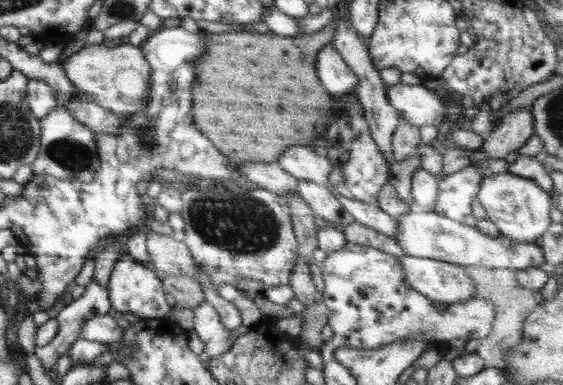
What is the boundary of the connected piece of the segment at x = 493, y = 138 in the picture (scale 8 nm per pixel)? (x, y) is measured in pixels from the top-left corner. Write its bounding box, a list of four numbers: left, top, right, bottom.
[478,108,534,158]

